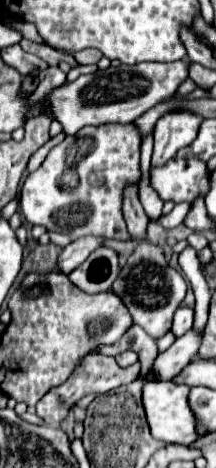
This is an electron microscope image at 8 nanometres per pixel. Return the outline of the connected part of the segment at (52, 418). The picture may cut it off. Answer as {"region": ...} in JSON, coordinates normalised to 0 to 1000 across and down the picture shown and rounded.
{"region":[[[458,756],[403,761],[403,765],[375,774],[375,782],[356,782],[356,791],[319,803],[319,812],[310,812],[301,821],[264,825],[255,833],[227,833],[227,838],[181,855],[181,863],[171,863],[171,889],[181,889],[181,893],[199,897],[199,906],[218,906],[218,910],[273,910],[273,906],[292,906],[292,897],[310,893],[319,872],[329,872],[338,863],[356,863],[356,855],[375,855],[384,846],[403,846],[403,842],[421,842],[421,838],[468,842],[468,838],[505,838],[505,833],[523,833],[523,829],[542,829],[542,825],[597,821],[597,816],[616,816],[616,812],[644,803],[648,791],[653,782],[644,771],[593,786],[560,786],[560,782],[532,774],[532,765],[514,765],[514,761],[458,761]]]}

